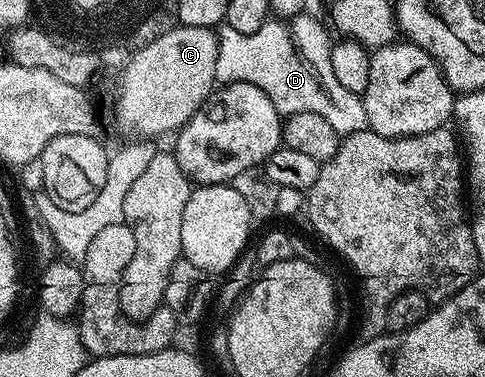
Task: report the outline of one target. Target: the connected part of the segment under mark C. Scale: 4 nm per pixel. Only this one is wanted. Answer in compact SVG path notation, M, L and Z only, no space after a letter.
M177 24L153 42L146 43L128 57L116 81L116 125L124 139L157 139L163 133L175 134L184 128L200 105L217 88L214 63L218 63L217 30Z

